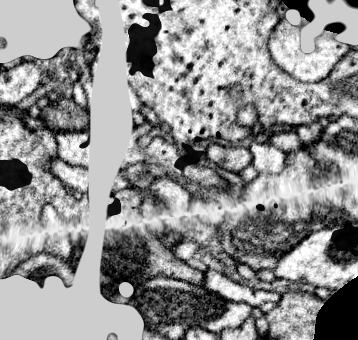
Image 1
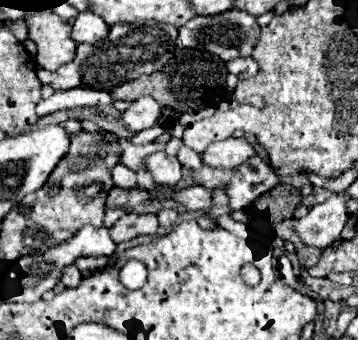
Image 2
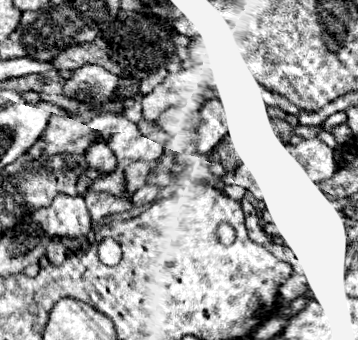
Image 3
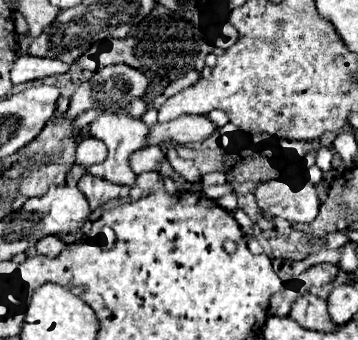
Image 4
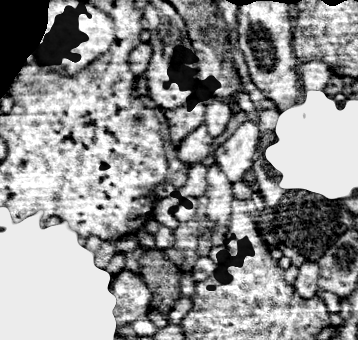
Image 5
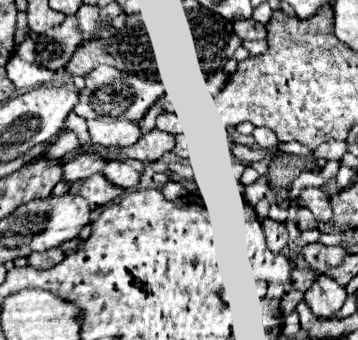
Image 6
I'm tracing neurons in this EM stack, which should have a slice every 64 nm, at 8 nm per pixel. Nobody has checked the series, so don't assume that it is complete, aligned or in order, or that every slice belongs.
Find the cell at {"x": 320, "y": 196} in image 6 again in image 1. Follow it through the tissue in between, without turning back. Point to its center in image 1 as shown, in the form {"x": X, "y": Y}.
{"x": 10, "y": 85}

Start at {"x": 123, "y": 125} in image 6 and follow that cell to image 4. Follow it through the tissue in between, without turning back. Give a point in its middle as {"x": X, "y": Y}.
{"x": 123, "y": 134}

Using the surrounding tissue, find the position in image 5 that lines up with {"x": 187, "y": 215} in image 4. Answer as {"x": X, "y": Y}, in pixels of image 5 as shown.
{"x": 132, "y": 198}

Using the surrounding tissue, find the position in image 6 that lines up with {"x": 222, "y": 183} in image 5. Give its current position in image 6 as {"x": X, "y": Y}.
{"x": 148, "y": 143}

